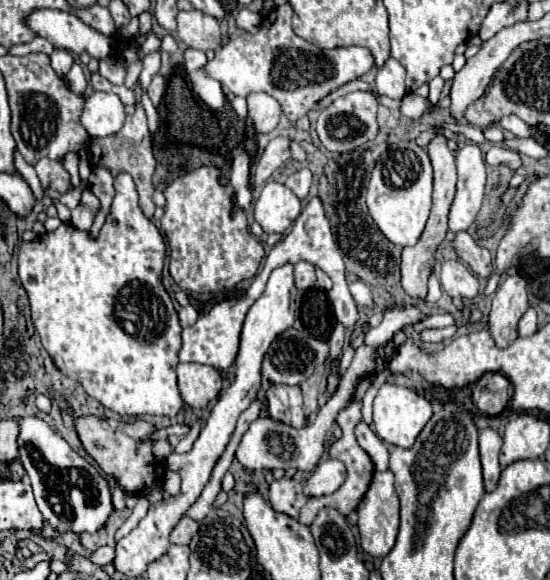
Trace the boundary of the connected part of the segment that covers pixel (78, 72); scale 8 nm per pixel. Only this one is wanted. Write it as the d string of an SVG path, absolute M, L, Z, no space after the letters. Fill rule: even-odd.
M73 64L73 68L71 68L69 74L65 76L65 82L69 84L69 88L71 88L75 94L83 94L83 90L85 90L85 86L87 86L83 68L81 68L79 64Z

